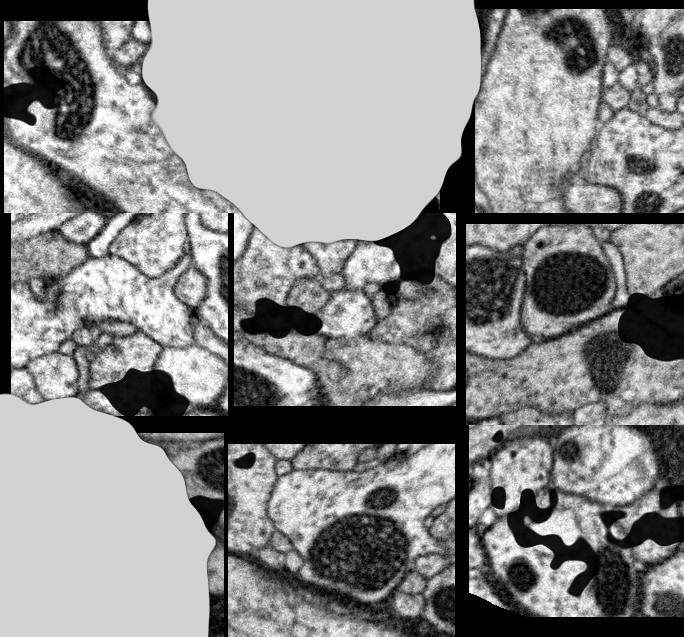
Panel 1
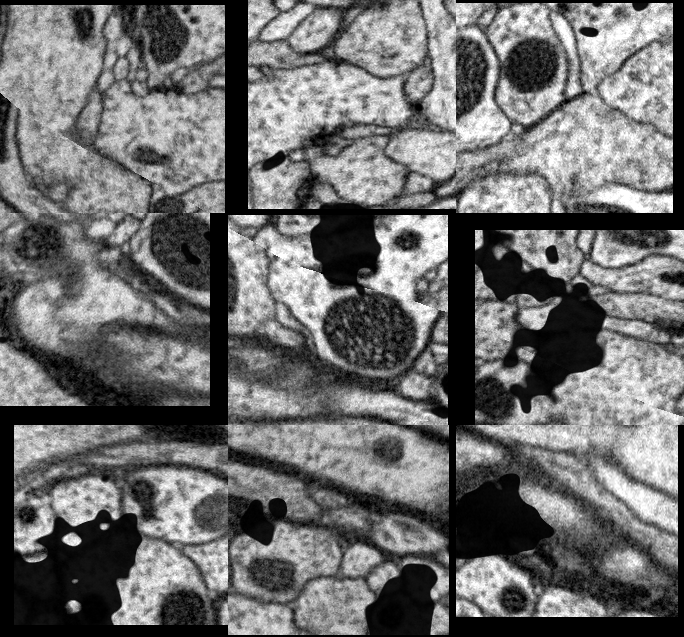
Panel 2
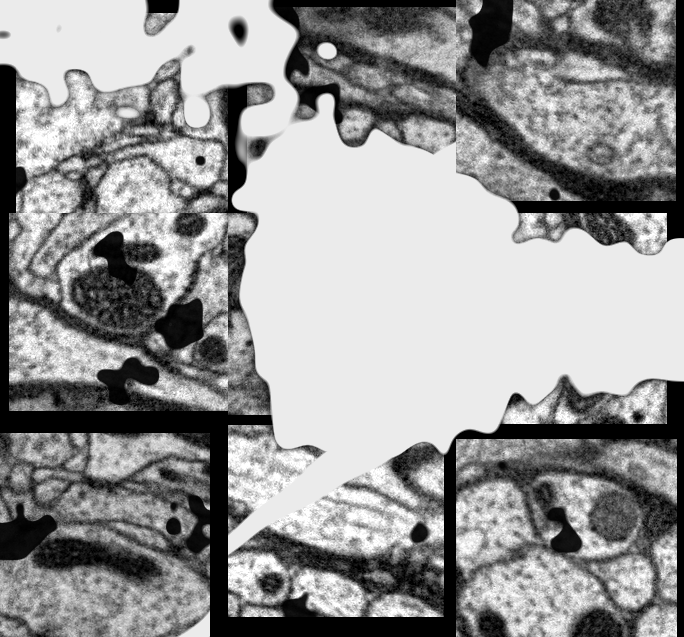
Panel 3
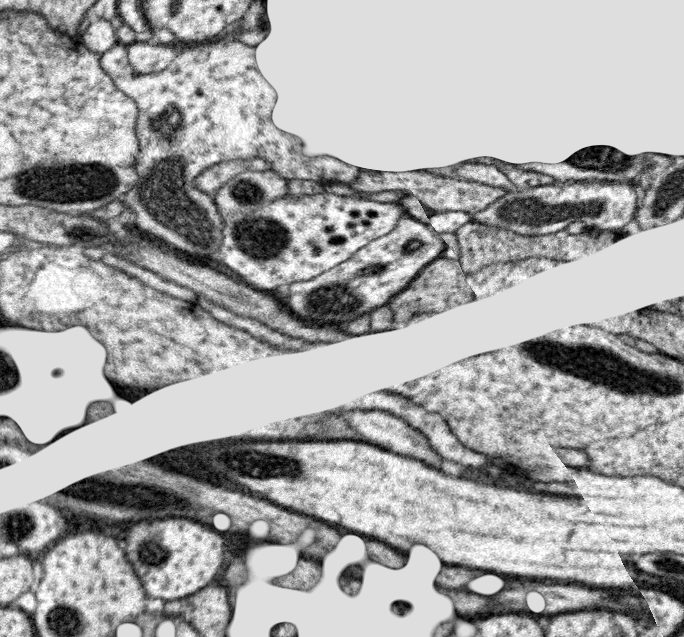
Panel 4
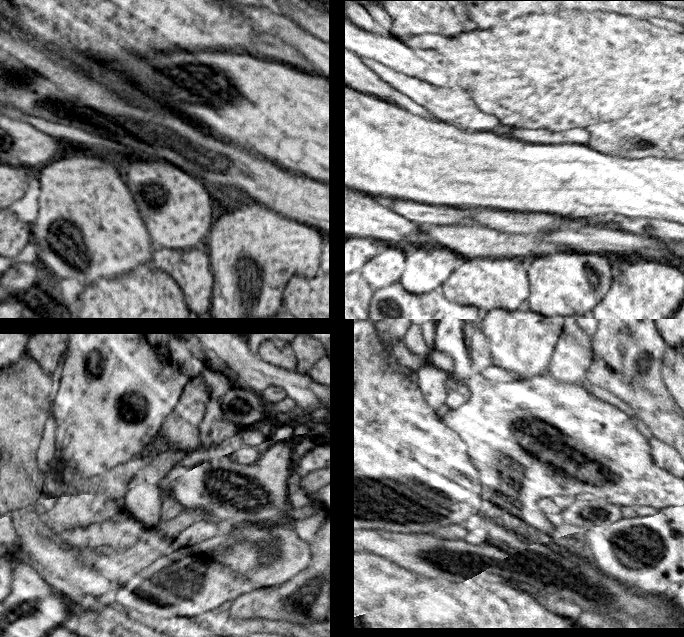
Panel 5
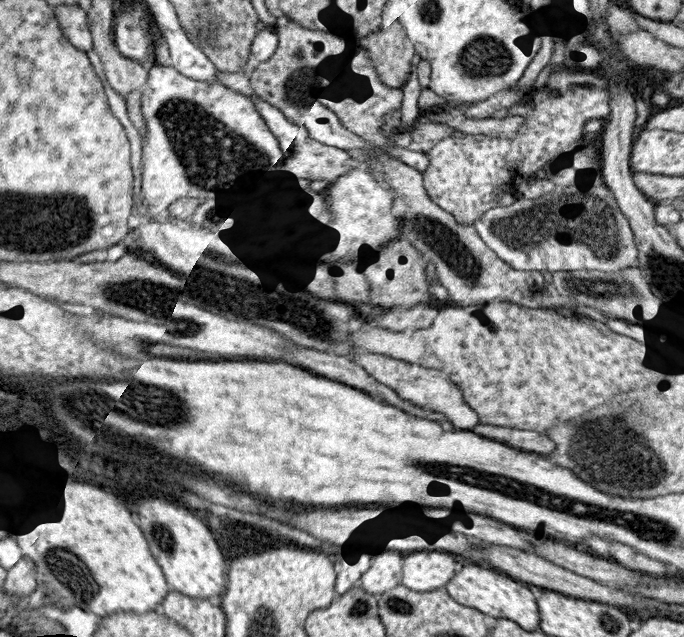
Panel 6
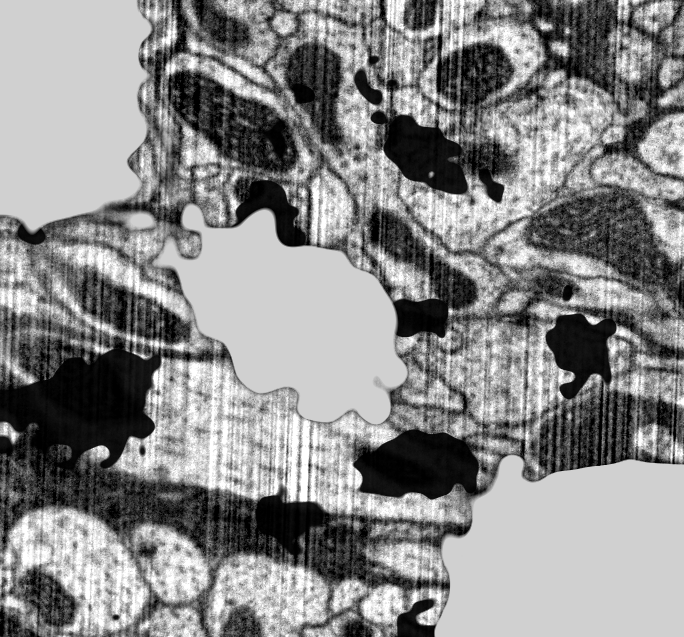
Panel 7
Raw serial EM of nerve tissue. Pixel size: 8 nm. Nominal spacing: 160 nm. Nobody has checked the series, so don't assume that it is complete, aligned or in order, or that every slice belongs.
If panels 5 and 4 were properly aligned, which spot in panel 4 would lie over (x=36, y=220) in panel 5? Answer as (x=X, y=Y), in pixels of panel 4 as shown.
(x=34, y=612)

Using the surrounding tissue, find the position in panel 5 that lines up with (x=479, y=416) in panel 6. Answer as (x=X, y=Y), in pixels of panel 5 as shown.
(x=495, y=119)

